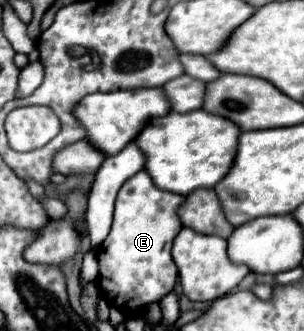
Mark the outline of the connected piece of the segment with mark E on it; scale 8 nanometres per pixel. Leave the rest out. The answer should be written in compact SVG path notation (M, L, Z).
M145 170L121 186L115 200L111 232L95 250L99 262L99 276L95 284L109 304L119 306L115 300L125 300L123 312L131 310L131 314L139 314L147 304L159 302L173 290L177 268L171 258L171 248L173 238L181 230L177 208L183 200L183 196L157 188Z

